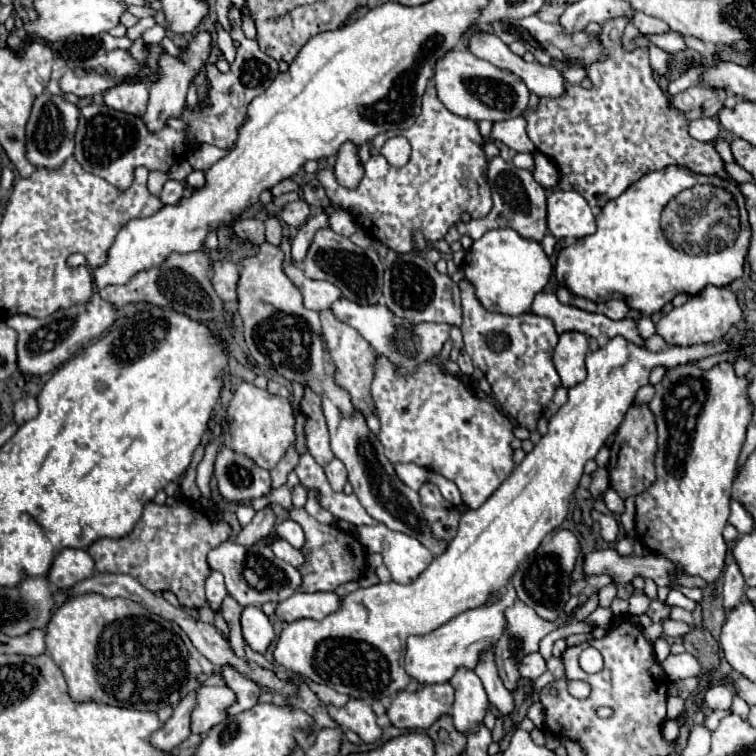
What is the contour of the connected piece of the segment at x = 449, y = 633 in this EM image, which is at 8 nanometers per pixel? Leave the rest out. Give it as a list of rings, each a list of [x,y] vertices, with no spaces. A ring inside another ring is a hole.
[[[508,586],[496,604],[462,612],[460,616],[452,618],[448,624],[440,626],[438,630],[426,636],[408,636],[408,646],[406,646],[408,676],[416,684],[436,684],[436,682],[448,682],[458,666],[474,668],[478,664],[482,650],[486,650],[490,644],[496,644],[496,640],[500,638],[500,632],[504,628],[504,610],[514,600],[516,592],[512,586]]]

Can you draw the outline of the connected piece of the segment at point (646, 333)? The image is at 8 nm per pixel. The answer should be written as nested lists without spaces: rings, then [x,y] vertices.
[[[643,316],[637,323],[640,335],[647,339],[655,334],[655,324],[649,316]]]

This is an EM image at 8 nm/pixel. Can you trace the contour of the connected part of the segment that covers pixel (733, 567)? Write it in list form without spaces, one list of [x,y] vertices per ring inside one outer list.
[[[736,562],[728,564],[722,578],[722,594],[724,594],[724,608],[732,610],[744,596],[744,578]]]

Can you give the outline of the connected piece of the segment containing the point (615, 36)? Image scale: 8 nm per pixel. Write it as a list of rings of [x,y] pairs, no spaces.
[[[626,16],[606,20],[598,34],[598,42],[602,44],[602,52],[606,60],[594,62],[588,68],[588,78],[592,80],[592,88],[584,90],[582,86],[572,86],[560,100],[540,100],[538,110],[526,110],[524,116],[528,120],[528,136],[534,146],[548,156],[560,170],[560,186],[562,190],[574,190],[586,198],[592,208],[602,208],[608,200],[620,196],[632,182],[640,180],[644,174],[654,170],[664,170],[670,164],[684,166],[696,174],[718,174],[724,170],[724,162],[714,150],[714,144],[698,142],[688,134],[688,122],[680,112],[672,112],[668,108],[668,96],[652,78],[650,54],[648,48],[636,48],[628,52],[622,46],[622,34],[628,24]]]

